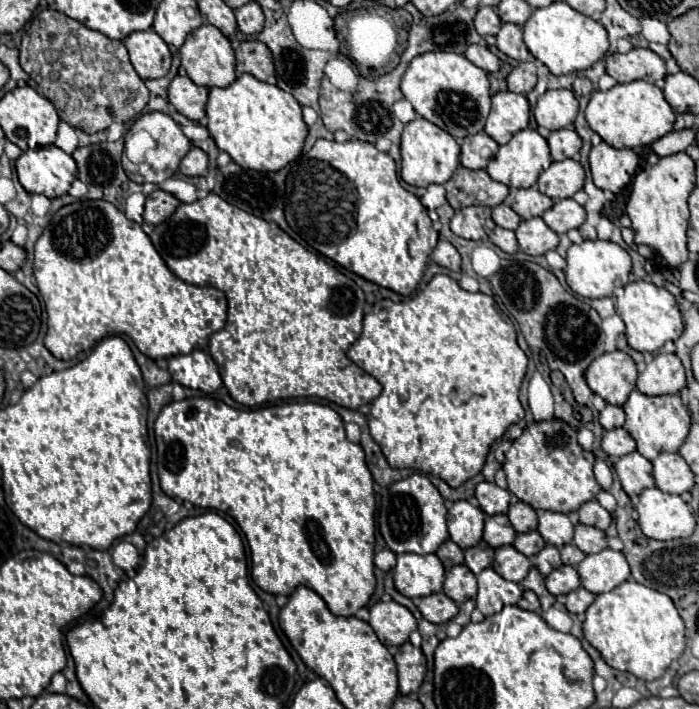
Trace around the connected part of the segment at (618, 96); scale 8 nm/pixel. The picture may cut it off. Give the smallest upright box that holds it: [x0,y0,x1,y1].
[586,80,674,148]

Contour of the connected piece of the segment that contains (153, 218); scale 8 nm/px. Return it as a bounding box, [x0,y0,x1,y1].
[144,190,180,224]

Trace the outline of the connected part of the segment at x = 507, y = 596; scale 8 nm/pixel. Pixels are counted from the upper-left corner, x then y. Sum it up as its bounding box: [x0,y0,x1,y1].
[476,568,522,616]

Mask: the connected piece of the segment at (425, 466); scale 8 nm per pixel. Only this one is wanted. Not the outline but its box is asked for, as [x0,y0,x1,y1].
[348,274,528,488]

